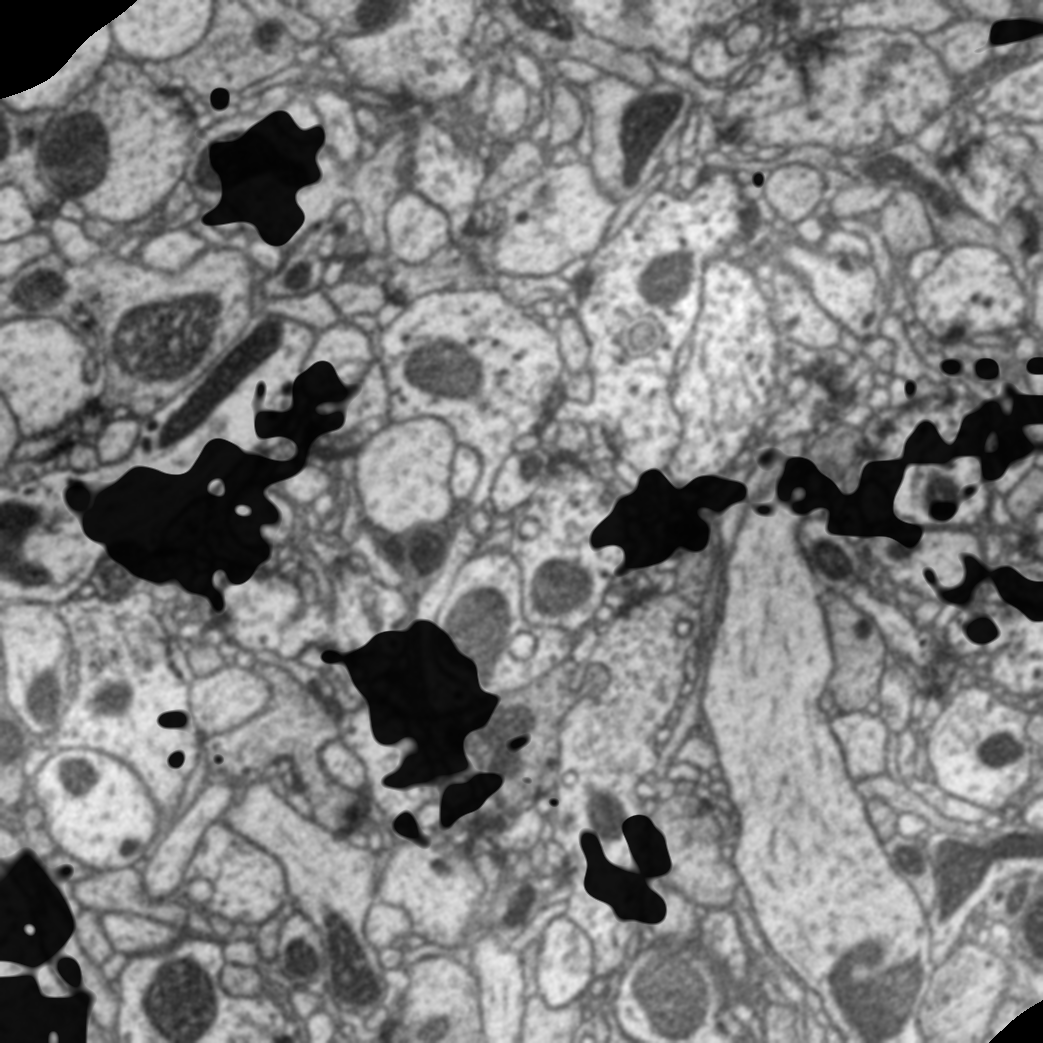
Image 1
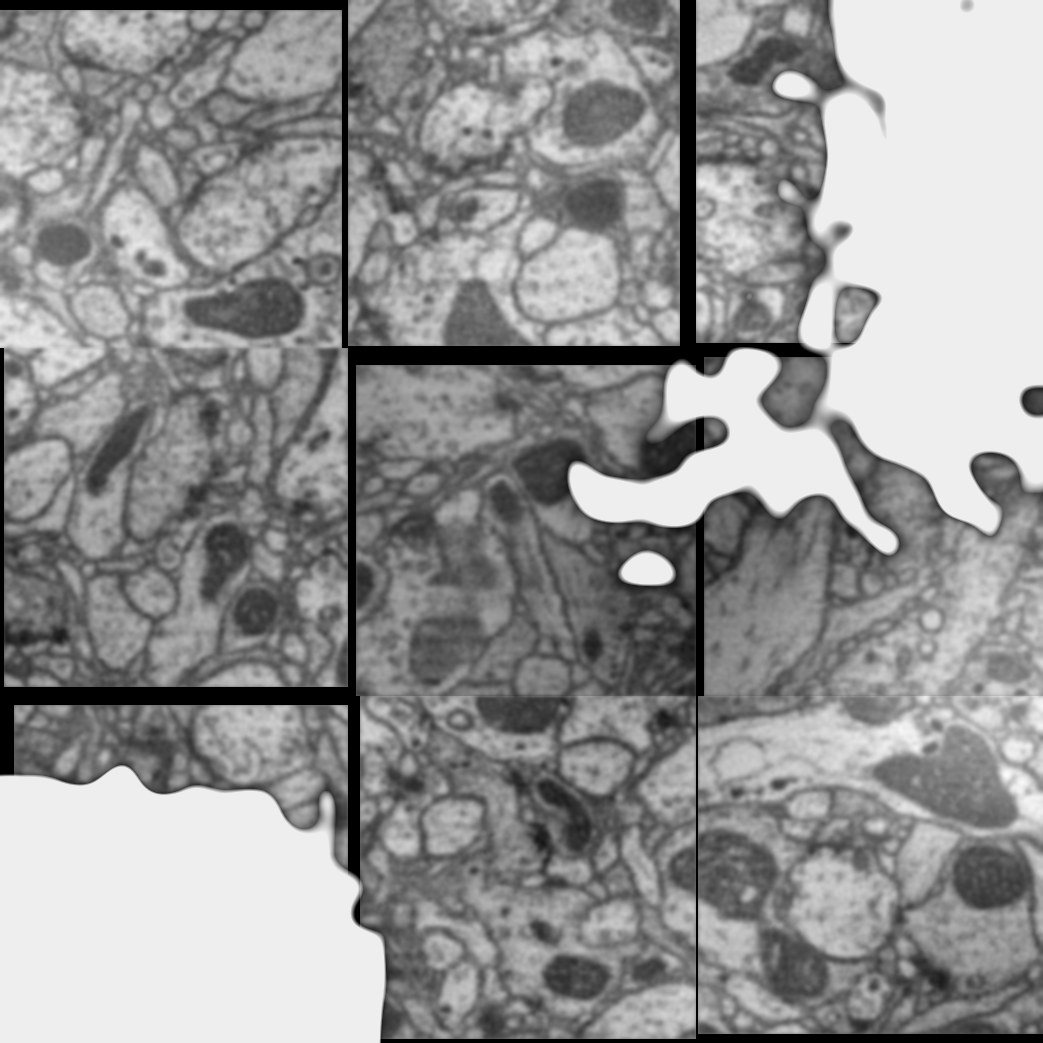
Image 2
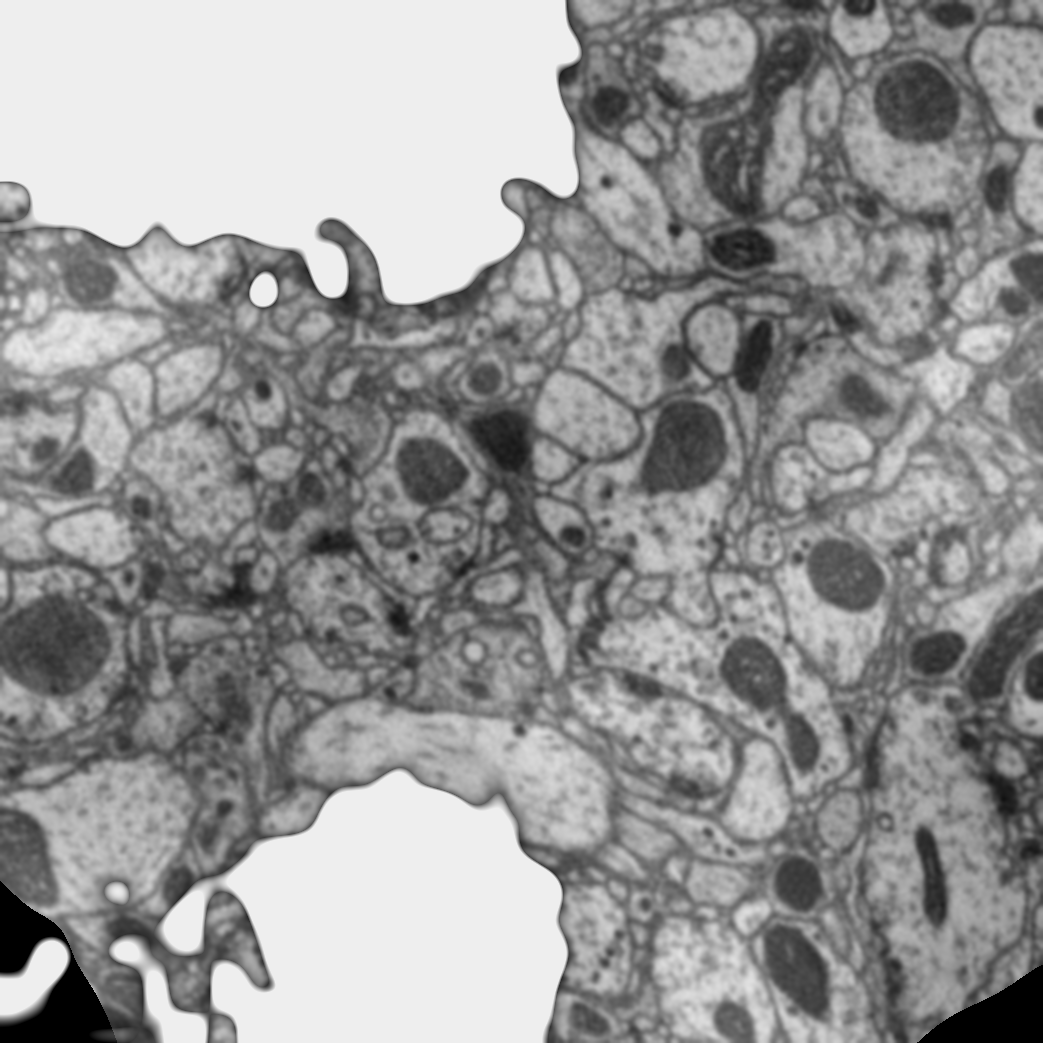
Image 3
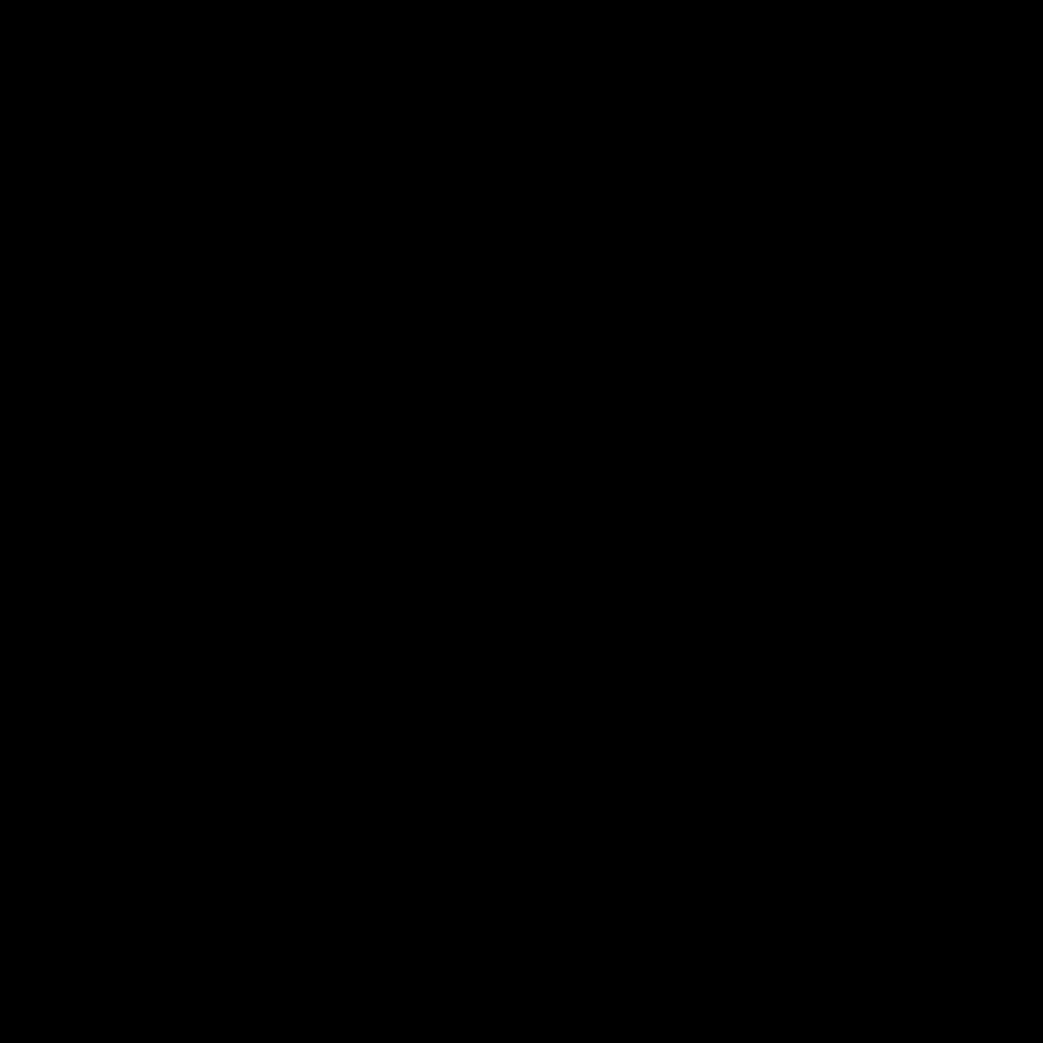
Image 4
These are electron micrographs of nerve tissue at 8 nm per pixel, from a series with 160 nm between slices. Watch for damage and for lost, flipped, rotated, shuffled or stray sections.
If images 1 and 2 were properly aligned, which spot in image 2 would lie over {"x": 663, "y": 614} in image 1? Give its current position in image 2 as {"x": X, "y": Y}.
{"x": 436, "y": 16}

